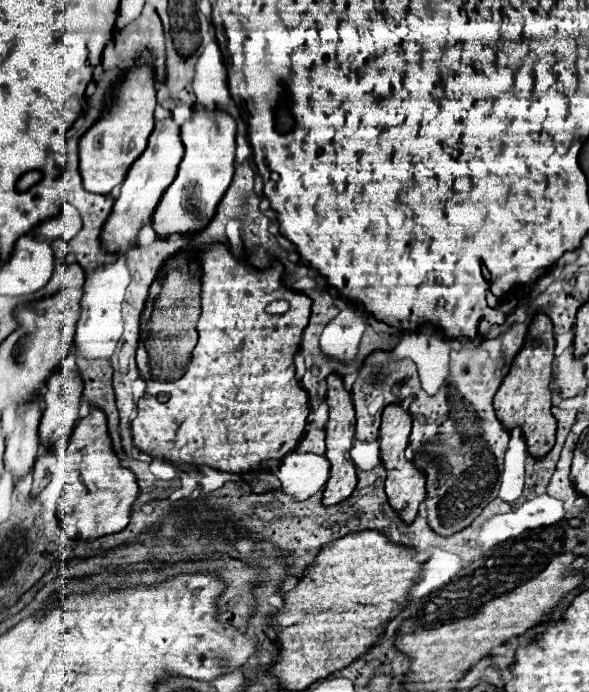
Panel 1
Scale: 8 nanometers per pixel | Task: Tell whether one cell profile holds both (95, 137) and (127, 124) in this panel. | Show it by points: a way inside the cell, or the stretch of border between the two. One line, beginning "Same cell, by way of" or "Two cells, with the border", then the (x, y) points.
Same cell, by way of (104, 126)

